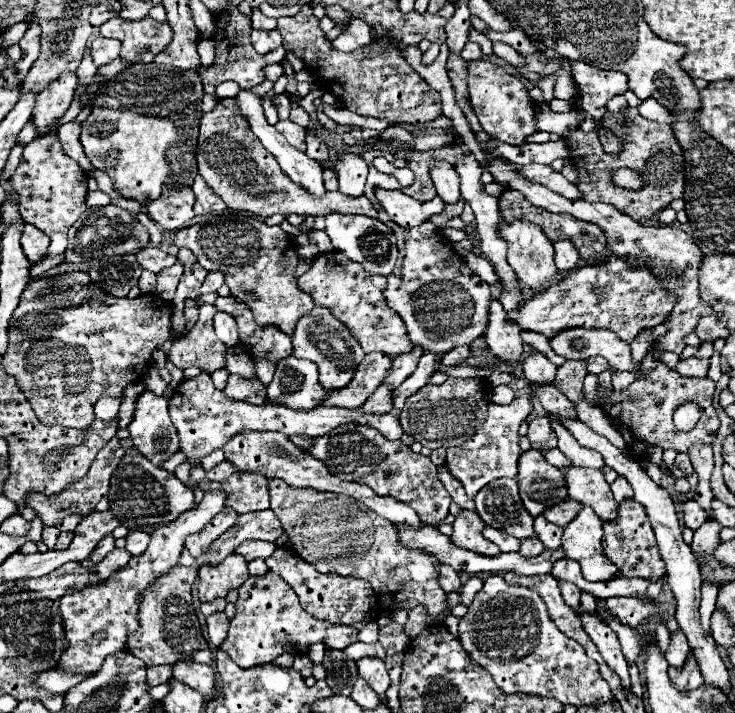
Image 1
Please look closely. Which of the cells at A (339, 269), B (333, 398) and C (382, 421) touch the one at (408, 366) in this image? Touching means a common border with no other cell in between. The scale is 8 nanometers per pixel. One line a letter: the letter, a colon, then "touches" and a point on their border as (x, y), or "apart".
A: touches (403, 353)
B: touches (388, 371)
C: apart

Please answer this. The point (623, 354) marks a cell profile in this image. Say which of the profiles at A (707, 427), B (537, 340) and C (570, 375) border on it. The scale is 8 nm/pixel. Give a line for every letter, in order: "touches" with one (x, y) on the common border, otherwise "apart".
A: touches (643, 370)
B: touches (555, 351)
C: touches (576, 359)

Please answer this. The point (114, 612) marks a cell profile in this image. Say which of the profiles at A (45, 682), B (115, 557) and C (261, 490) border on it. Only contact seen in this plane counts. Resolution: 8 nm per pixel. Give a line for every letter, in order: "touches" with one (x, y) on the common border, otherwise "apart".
A: touches (71, 672)
B: touches (118, 569)
C: touches (219, 490)

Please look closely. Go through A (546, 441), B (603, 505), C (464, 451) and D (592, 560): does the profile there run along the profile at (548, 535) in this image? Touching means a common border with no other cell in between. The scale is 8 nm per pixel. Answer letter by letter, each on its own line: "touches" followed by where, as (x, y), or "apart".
A: apart
B: apart
C: apart
D: touches (561, 537)

